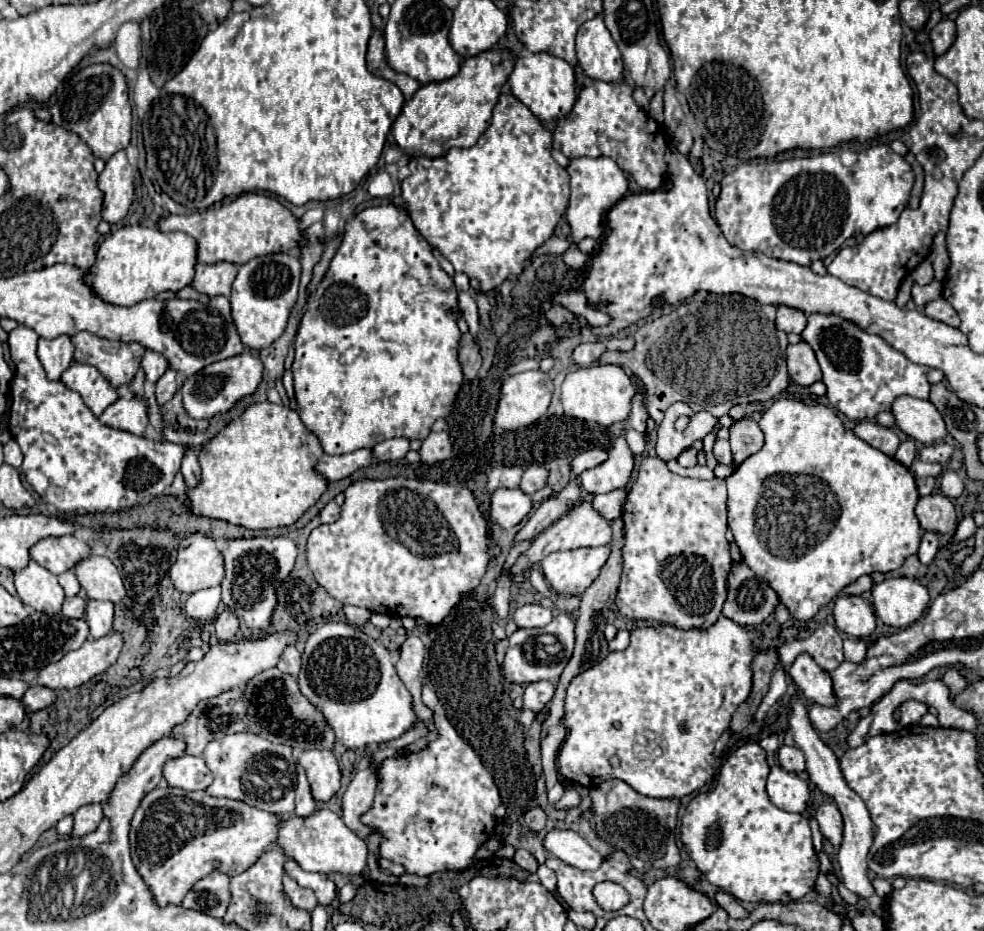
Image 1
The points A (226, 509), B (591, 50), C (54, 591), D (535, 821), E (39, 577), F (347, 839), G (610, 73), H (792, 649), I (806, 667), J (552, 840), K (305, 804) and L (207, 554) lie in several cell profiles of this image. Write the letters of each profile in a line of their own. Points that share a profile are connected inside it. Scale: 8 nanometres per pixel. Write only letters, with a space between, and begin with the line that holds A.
A
B G
C E
D
F
H
I
J
K
L

